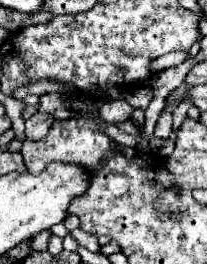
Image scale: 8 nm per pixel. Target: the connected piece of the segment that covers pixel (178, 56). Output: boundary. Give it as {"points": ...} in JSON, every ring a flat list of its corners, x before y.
{"points":[[175,51,168,54,165,54,163,56,160,56,156,58,152,64,151,68,159,72,161,70,177,66,181,63,183,63,188,58,189,51]]}

